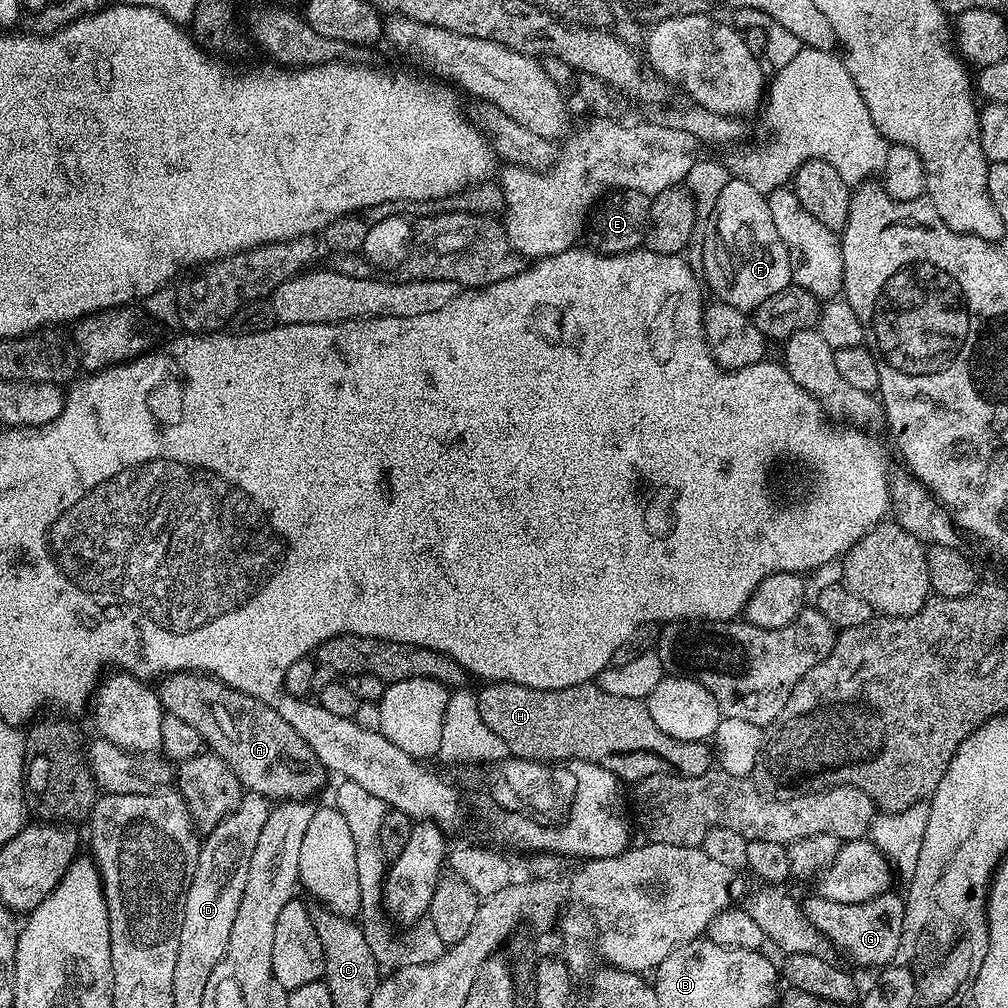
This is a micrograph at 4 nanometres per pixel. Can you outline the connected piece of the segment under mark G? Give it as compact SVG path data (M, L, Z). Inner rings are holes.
M889 890L887 892L883 892L880 896L870 898L866 902L854 902L853 904L847 904L846 902L830 902L826 898L819 896L819 894L812 894L812 897L810 897L808 901L806 899L803 901L802 907L809 923L811 923L813 927L817 928L819 932L822 933L822 935L826 939L828 939L828 943L833 949L837 948L838 951L845 952L845 954L848 955L849 958L852 959L856 964L877 964L877 966L883 966L891 961L893 954L898 950L898 942L900 941L900 935L902 934L902 918L904 917L904 896L900 894L898 894L898 896L895 896L894 893L895 891Z

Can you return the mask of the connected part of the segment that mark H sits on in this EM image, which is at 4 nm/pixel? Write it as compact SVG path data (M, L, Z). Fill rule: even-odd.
M488 682L483 687L475 693L478 712L486 726L502 742L506 742L509 753L517 760L572 760L581 764L597 764L617 776L621 782L635 782L643 780L645 776L698 778L698 774L706 774L713 767L714 756L705 741L679 740L670 738L670 734L662 734L662 730L654 726L654 718L650 718L645 701L606 694L599 683L589 682L562 690L534 690L530 686L518 686L510 682Z

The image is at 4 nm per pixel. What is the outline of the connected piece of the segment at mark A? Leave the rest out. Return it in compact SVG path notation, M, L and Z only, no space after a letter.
M174 672L165 675L159 681L160 706L167 715L174 718L182 718L194 730L198 730L201 741L209 749L215 751L217 756L223 758L226 766L234 770L234 778L244 789L257 792L260 796L267 796L269 801L305 800L311 801L315 792L324 784L326 769L322 762L310 750L307 742L290 726L290 722L282 720L282 714L278 714L276 708L272 708L266 702L254 698L250 694L242 694L236 688L224 684L215 676L202 672Z

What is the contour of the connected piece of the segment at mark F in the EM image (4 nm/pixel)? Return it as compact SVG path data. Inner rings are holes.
M729 178L722 194L718 194L718 202L714 202L714 210L706 222L708 228L702 232L704 241L704 271L703 279L706 288L712 292L721 304L729 304L739 312L755 313L766 298L774 298L782 290L786 290L792 284L790 274L790 258L786 250L786 242L782 242L777 228L774 226L774 217L770 215L770 206L765 193L754 190L750 182Z

